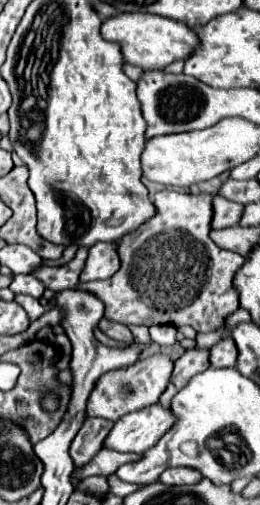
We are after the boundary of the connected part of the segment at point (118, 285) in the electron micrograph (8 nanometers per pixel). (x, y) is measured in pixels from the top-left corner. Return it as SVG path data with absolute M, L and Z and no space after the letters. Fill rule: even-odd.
M178 190L154 194L152 200L158 208L158 216L146 226L140 226L136 234L128 234L120 240L117 252L121 267L108 280L80 282L86 250L78 250L74 260L60 268L42 266L34 276L54 292L70 288L94 294L104 302L104 316L126 326L170 324L192 326L196 332L218 330L224 320L240 308L232 278L244 264L244 258L236 252L218 248L208 238L212 198L214 194L186 194ZM140 248L144 248L144 256L140 256Z

